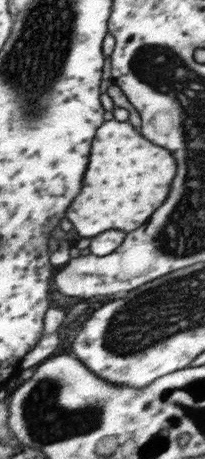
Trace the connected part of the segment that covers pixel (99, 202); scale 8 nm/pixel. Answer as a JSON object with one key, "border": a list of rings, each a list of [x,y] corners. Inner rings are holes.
{"border":[[[105,122],[101,138],[97,138],[97,146],[93,146],[89,186],[85,186],[85,194],[73,204],[73,214],[69,214],[69,218],[85,238],[95,238],[105,230],[133,232],[145,226],[169,200],[177,174],[179,162],[171,150],[147,140],[131,122]]]}

